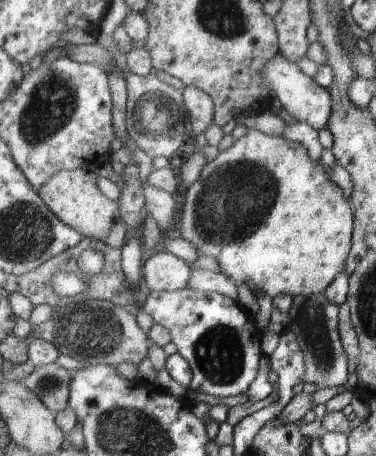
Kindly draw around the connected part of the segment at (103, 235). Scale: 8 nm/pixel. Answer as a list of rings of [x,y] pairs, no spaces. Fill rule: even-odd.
[[[95,169],[62,170],[54,174],[42,187],[37,189],[44,205],[68,227],[94,241],[105,243],[113,248],[124,247],[129,229],[121,219],[119,203],[107,198],[96,184]]]

